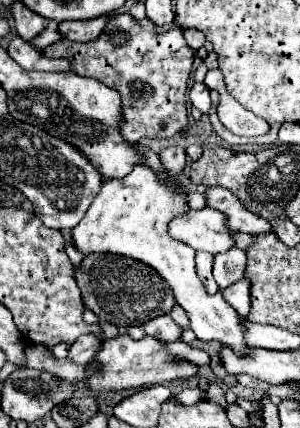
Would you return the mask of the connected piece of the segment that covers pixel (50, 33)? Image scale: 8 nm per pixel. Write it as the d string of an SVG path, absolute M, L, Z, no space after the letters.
M49 21L45 33L41 33L41 37L39 37L37 41L33 41L33 45L35 45L37 49L43 49L43 47L47 47L49 43L55 43L55 41L59 41L59 39L63 39L61 33L59 33L59 23Z

